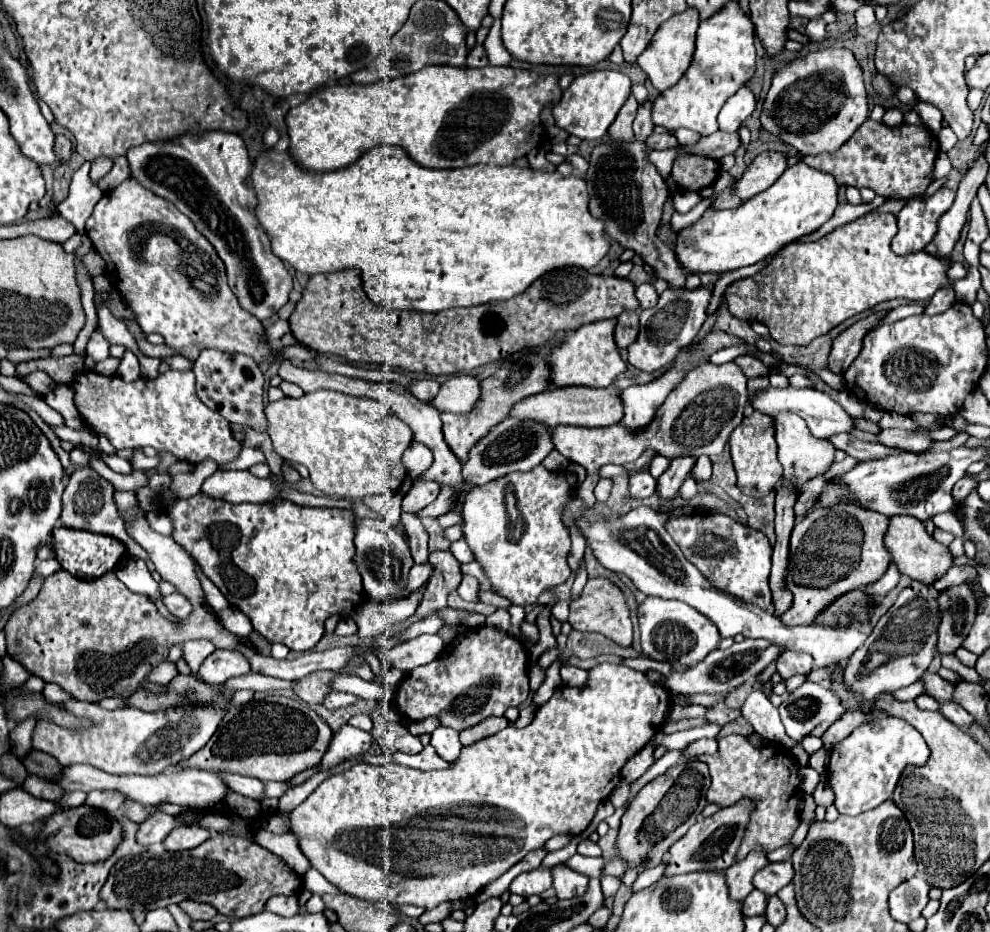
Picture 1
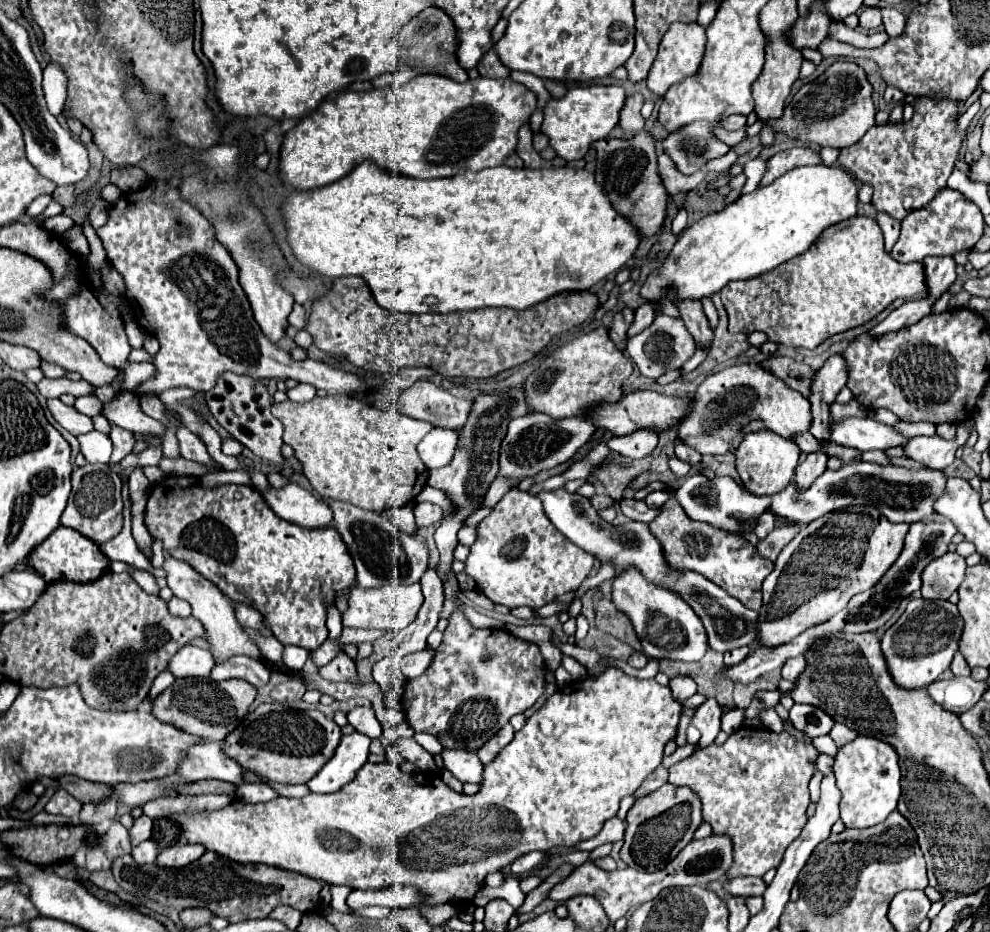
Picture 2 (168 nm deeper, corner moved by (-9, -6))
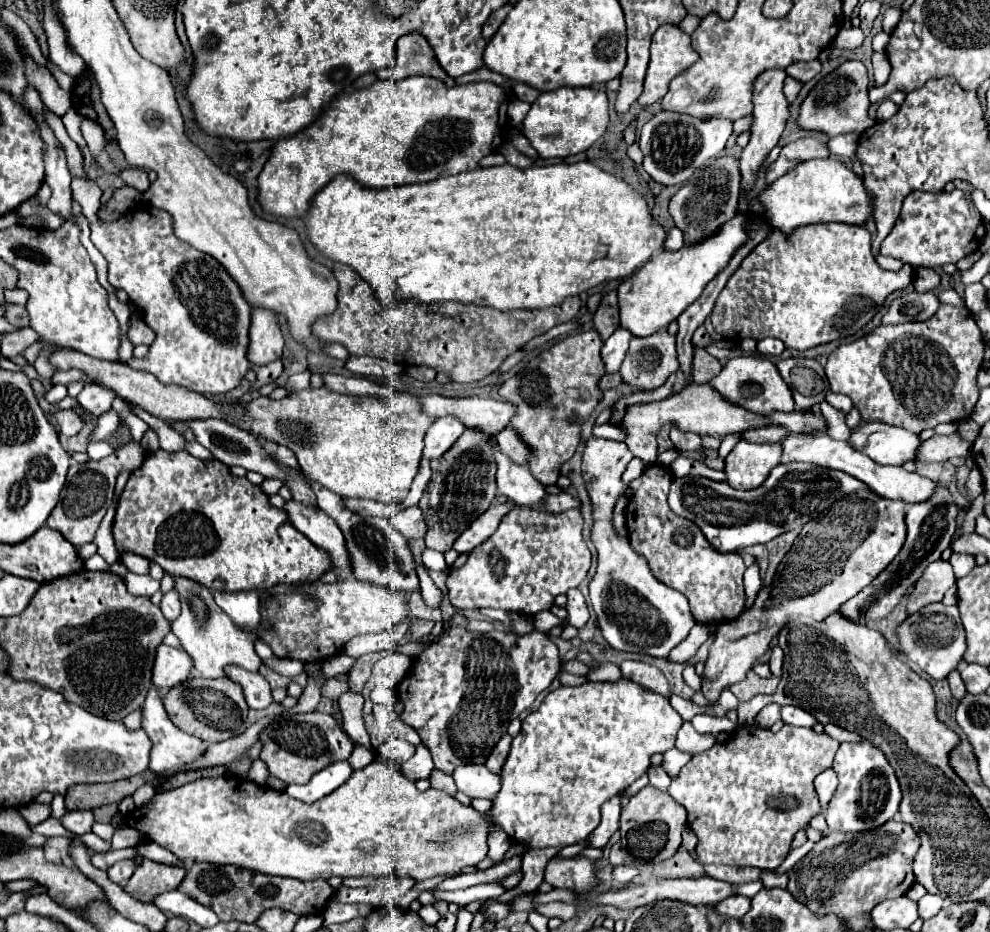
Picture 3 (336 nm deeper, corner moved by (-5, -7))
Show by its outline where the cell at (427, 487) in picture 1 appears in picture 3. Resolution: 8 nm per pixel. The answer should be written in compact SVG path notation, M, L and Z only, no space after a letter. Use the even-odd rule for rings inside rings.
M418 506L400 510L394 520L392 526L406 538L406 540L414 540L414 538L424 538L426 536L426 524L424 524L424 514Z

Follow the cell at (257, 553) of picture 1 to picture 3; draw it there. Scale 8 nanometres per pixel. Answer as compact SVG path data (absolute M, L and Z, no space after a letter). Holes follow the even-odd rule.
M186 450L146 452L142 466L130 474L124 486L116 506L112 536L118 554L132 552L144 556L160 564L166 574L190 578L212 592L266 590L274 584L316 582L332 568L328 554L298 532L288 514L268 502L260 486L254 486L248 478L234 476L230 468L218 460L200 460Z

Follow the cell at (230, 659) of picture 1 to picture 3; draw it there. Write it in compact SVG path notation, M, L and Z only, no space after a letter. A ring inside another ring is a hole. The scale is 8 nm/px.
M230 666L226 670L226 674L230 678L234 678L234 682L238 682L242 686L246 702L248 702L250 708L262 710L262 708L266 708L266 706L272 704L270 684L258 672L248 672L248 670L242 670L238 666Z

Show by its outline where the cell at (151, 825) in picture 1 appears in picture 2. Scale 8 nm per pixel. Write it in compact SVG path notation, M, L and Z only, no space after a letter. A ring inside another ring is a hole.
M146 839L142 841L140 845L136 845L132 849L132 857L138 865L144 865L144 863L154 863L156 857L158 857L158 841L156 839Z

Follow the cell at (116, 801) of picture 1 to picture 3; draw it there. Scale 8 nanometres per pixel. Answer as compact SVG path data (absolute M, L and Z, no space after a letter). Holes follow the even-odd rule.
M66 812L62 818L60 818L62 826L72 832L72 834L86 834L92 830L92 824L94 824L94 816L92 812Z

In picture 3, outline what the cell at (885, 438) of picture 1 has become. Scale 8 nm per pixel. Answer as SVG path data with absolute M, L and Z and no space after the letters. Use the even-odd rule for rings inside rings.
M934 434L930 440L922 442L918 448L918 460L932 460L932 462L946 462L954 456L968 456L972 442L960 438L958 434L938 436Z

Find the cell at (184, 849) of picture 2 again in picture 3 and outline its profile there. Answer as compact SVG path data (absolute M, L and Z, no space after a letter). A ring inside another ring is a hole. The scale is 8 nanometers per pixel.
M144 860L138 864L134 876L126 882L124 892L144 904L152 904L158 894L176 890L184 876L186 870L180 866L164 866Z

